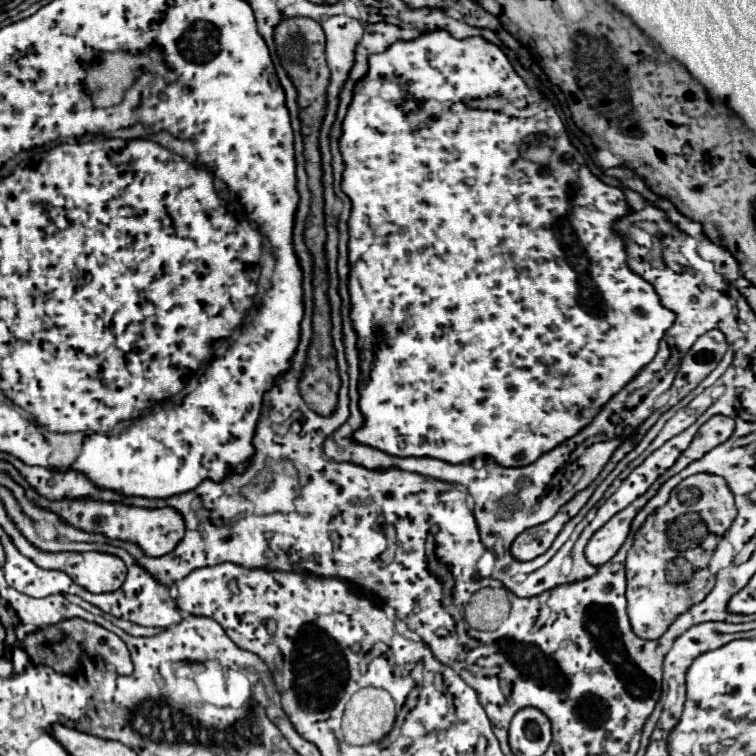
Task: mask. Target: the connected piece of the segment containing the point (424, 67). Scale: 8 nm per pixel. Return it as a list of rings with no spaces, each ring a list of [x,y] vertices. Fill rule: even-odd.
[[[434,31],[428,35],[420,35],[420,39],[414,39],[412,43],[394,43],[388,47],[382,55],[372,55],[368,59],[370,71],[368,75],[358,83],[354,101],[348,109],[348,115],[344,119],[344,133],[340,139],[340,151],[346,163],[346,171],[342,175],[342,189],[352,199],[352,271],[350,271],[350,301],[352,301],[352,321],[354,329],[358,331],[358,337],[376,337],[378,327],[384,323],[396,323],[406,325],[404,331],[400,331],[390,343],[382,343],[376,351],[372,379],[368,383],[360,383],[360,411],[366,417],[366,423],[360,431],[356,431],[354,439],[358,443],[376,447],[380,451],[386,451],[390,455],[398,457],[434,457],[442,459],[446,463],[464,463],[468,459],[474,459],[478,455],[488,455],[496,463],[504,467],[522,467],[532,461],[536,461],[542,453],[554,449],[562,441],[576,435],[582,427],[586,427],[596,411],[612,397],[616,395],[646,363],[650,363],[658,351],[658,341],[662,339],[664,331],[674,323],[674,313],[664,309],[660,305],[660,299],[650,283],[646,283],[642,277],[634,275],[626,265],[626,251],[622,237],[612,229],[612,223],[628,213],[628,203],[624,199],[624,193],[616,187],[604,185],[600,179],[596,179],[590,169],[584,163],[584,157],[570,145],[570,139],[566,135],[566,129],[552,107],[550,101],[540,97],[536,91],[528,89],[524,79],[516,75],[510,61],[502,53],[500,47],[484,41],[482,37],[472,39],[454,39],[446,31]],[[406,81],[412,81],[412,87],[406,85]],[[498,97],[510,101],[516,109],[526,109],[534,105],[534,113],[528,119],[516,119],[506,117],[502,113],[490,111],[490,109],[470,109],[466,103],[476,103],[480,99]],[[432,99],[436,103],[452,103],[450,109],[446,109],[440,117],[434,119],[432,127],[422,129],[414,133],[410,129],[408,115],[418,113],[422,101]],[[536,133],[544,133],[544,137],[552,139],[550,155],[542,161],[526,159],[526,137],[538,137]],[[596,213],[604,213],[604,225],[594,225],[592,217]],[[382,223],[394,223],[402,225],[402,231],[398,235],[378,235],[376,227]],[[536,245],[540,245],[540,253],[554,253],[554,257],[560,257],[560,265],[564,265],[570,273],[568,279],[560,279],[560,265],[554,265],[554,257],[536,257]],[[560,279],[562,297],[554,299],[554,283]],[[432,347],[486,347],[484,353],[434,353]]]

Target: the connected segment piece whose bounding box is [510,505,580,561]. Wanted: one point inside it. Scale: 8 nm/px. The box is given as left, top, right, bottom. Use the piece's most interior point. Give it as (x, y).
(526, 547)

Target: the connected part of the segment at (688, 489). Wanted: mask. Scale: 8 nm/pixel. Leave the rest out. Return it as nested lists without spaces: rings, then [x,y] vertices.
[[[698,473],[684,479],[670,493],[668,503],[644,521],[626,557],[628,617],[638,637],[660,639],[678,615],[706,599],[716,583],[708,569],[710,557],[734,519],[736,505],[726,481]]]

